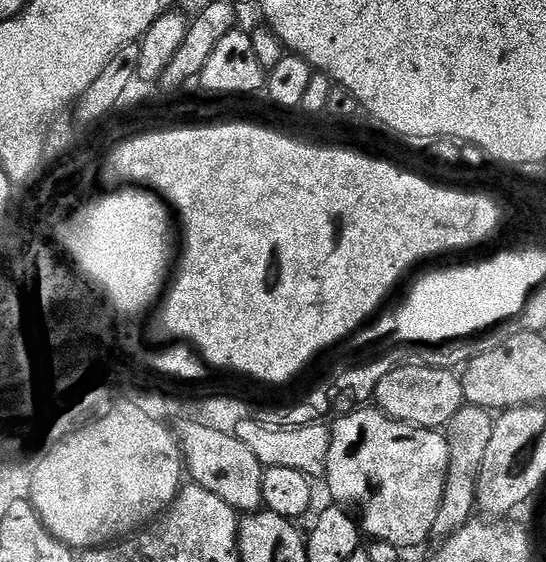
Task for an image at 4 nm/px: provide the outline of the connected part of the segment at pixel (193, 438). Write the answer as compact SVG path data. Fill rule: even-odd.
M195 419L185 422L185 425L178 429L178 440L182 446L182 460L187 476L206 491L218 495L218 499L225 501L237 514L257 512L264 503L262 475L265 467L250 447L246 447L234 432L214 431L212 427L206 427Z

